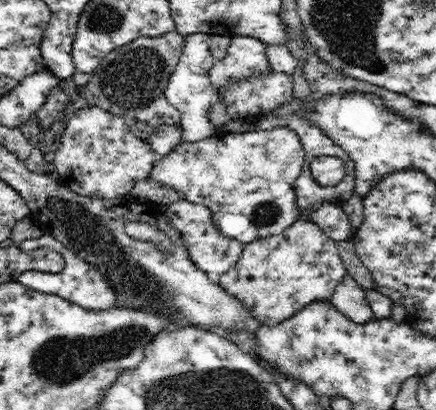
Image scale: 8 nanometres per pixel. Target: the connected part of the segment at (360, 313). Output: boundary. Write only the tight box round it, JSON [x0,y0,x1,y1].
[330,275,377,324]

